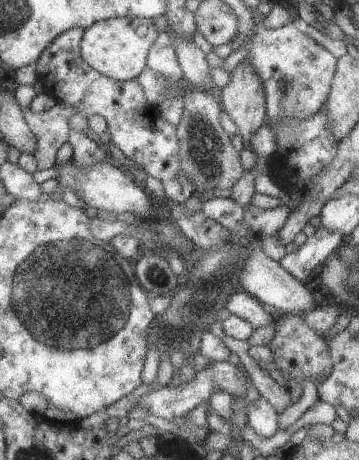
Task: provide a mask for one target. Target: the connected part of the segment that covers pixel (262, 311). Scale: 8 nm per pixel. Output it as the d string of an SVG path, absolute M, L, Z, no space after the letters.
M247 291L234 294L228 302L227 310L229 314L239 315L243 320L250 322L256 329L270 328L269 325L276 324L264 304Z

